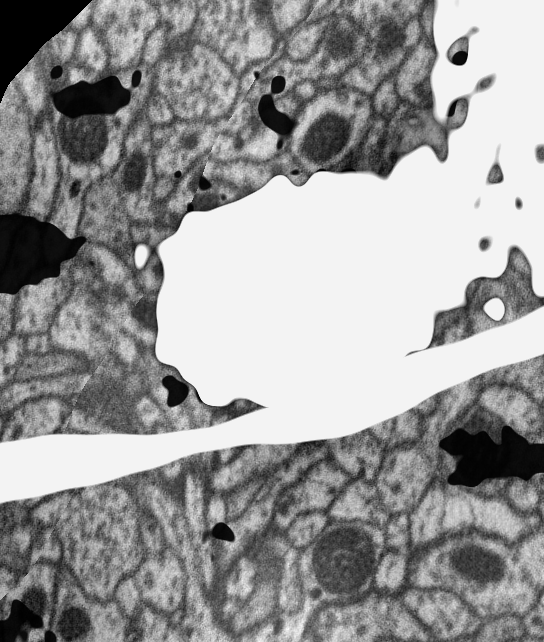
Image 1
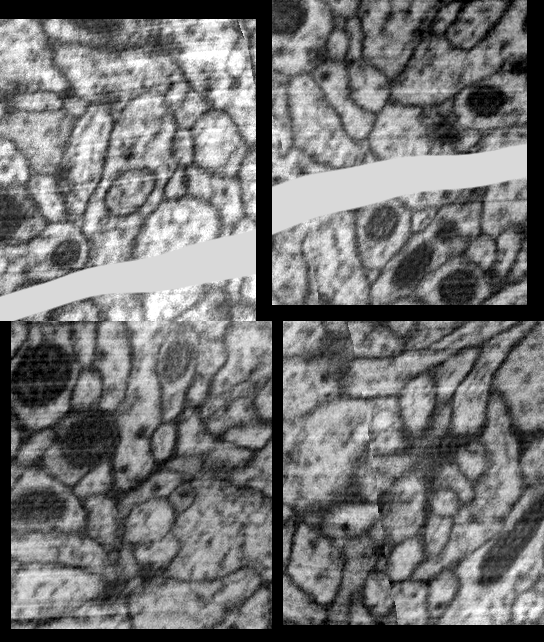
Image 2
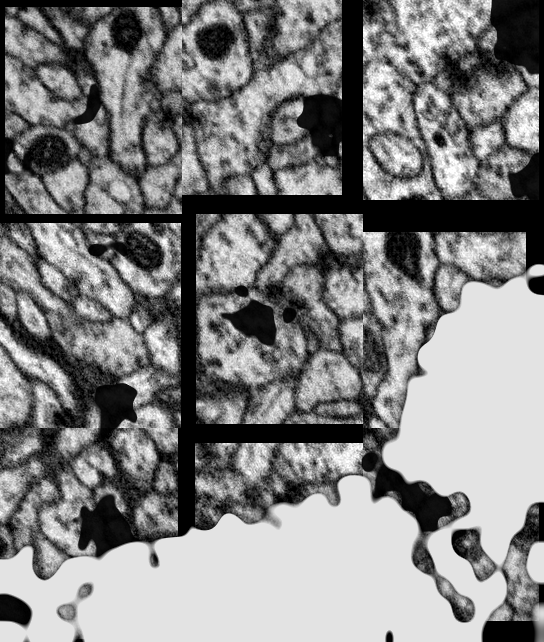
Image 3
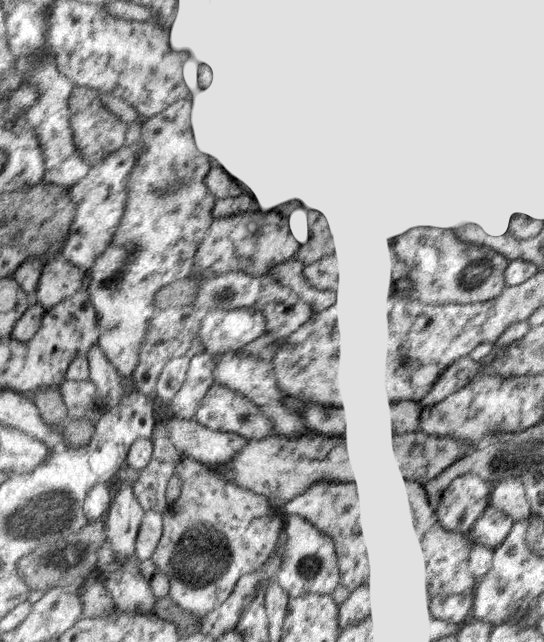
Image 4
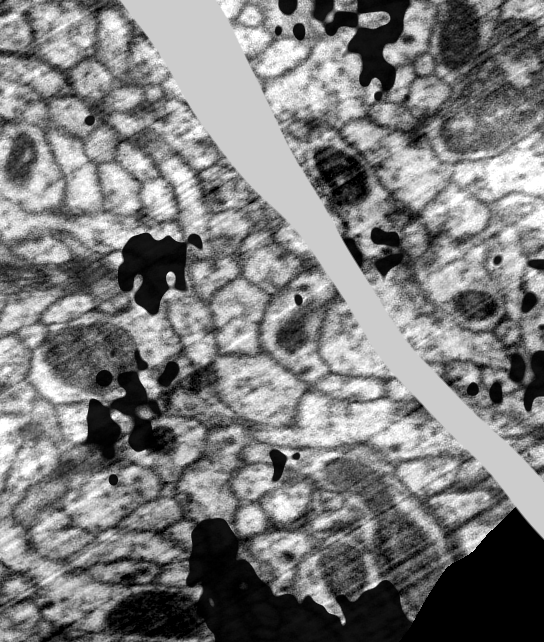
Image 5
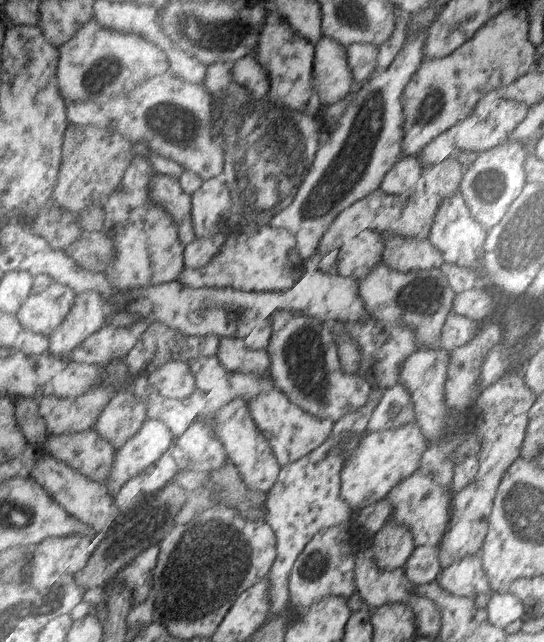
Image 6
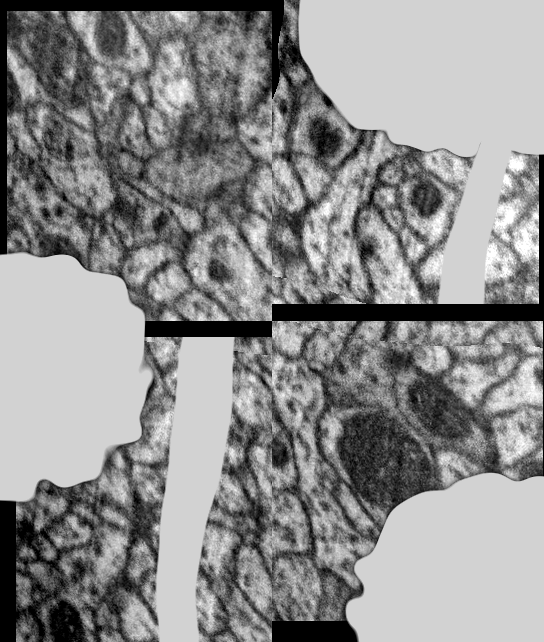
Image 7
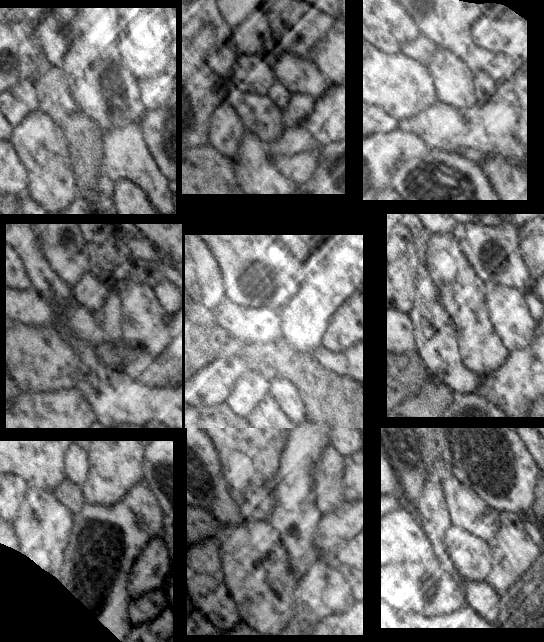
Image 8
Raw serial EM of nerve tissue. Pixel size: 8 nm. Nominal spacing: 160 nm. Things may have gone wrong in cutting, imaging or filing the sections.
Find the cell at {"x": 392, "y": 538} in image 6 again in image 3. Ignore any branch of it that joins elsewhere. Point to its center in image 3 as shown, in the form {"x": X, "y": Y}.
{"x": 137, "y": 458}

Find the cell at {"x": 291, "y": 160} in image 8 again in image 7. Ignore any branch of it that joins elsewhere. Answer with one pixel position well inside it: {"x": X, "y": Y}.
{"x": 493, "y": 261}

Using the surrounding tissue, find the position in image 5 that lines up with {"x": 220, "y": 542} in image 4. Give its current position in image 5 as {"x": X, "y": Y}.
{"x": 117, "y": 363}

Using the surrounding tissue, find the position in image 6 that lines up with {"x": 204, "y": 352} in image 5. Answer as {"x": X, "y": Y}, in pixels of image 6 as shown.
{"x": 275, "y": 468}

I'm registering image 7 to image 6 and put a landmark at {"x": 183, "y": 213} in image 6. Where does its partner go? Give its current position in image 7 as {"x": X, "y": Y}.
{"x": 150, "y": 114}

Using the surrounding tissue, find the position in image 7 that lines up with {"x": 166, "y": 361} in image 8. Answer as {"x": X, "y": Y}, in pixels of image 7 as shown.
{"x": 178, "y": 194}

